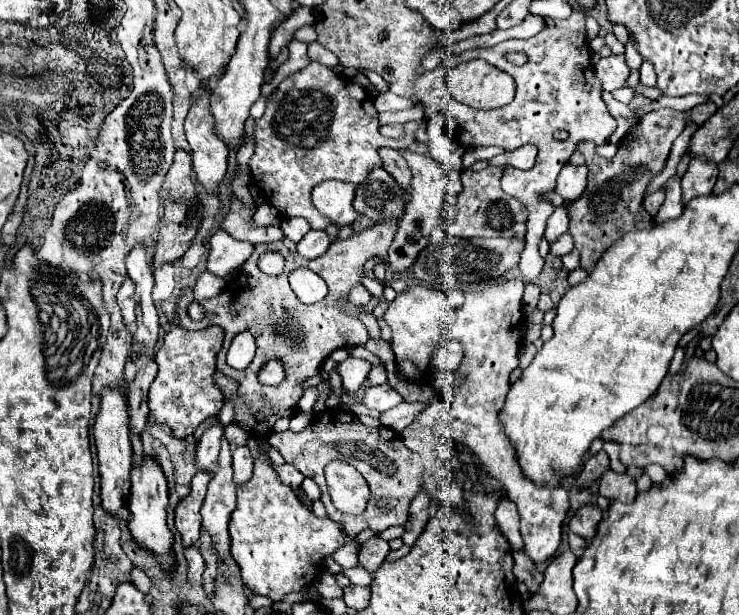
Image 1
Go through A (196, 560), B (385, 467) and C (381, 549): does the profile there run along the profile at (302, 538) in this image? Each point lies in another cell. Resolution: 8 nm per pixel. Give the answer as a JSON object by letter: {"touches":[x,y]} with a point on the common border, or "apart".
{"A":"apart","B":{"touches":[337,524]},"C":"apart"}

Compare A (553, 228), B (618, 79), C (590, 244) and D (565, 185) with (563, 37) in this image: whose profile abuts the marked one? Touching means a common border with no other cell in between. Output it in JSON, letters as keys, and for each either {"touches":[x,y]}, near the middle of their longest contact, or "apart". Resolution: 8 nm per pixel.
{"A":{"touches":[547,220]},"B":{"touches":[597,78]},"C":{"touches":[585,140]},"D":{"touches":[557,175]}}

